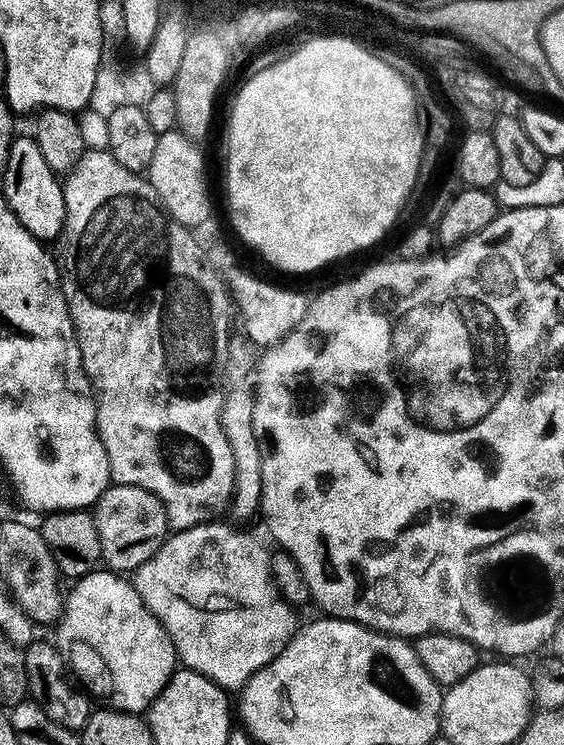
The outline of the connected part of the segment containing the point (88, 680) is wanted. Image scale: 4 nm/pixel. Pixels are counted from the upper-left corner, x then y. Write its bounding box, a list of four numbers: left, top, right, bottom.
[58,570,178,714]

